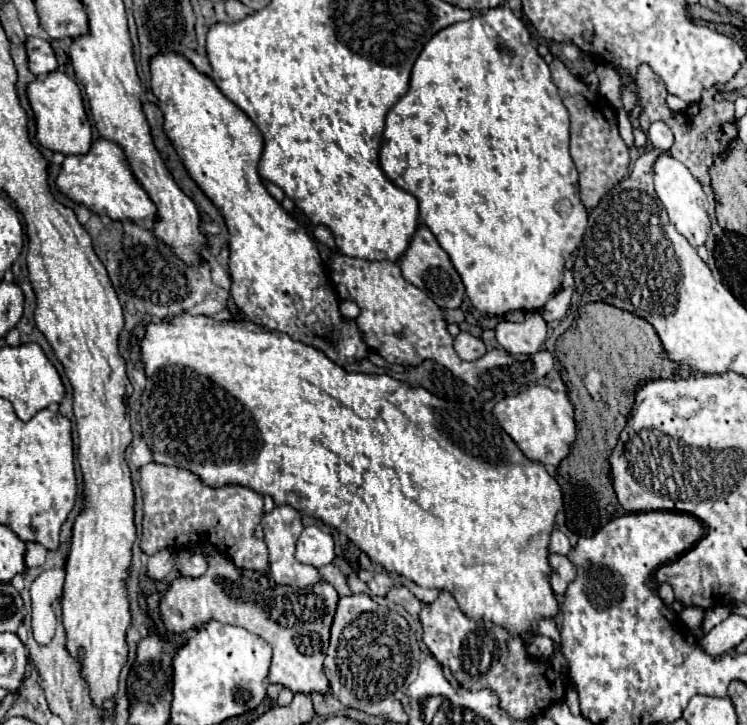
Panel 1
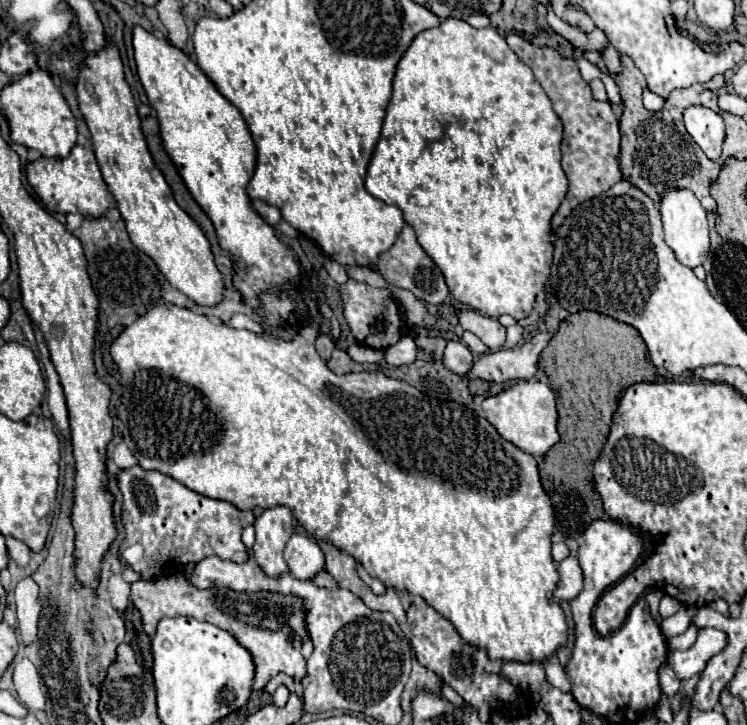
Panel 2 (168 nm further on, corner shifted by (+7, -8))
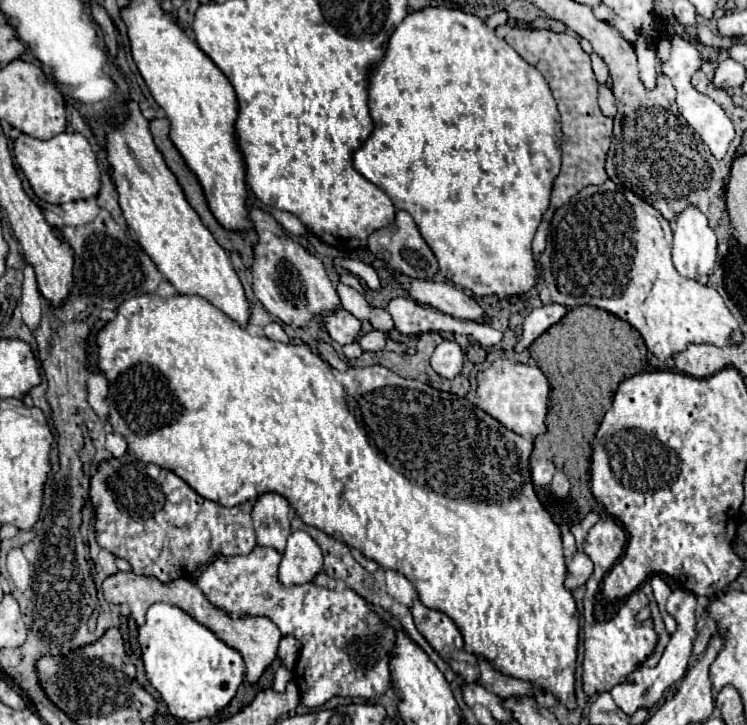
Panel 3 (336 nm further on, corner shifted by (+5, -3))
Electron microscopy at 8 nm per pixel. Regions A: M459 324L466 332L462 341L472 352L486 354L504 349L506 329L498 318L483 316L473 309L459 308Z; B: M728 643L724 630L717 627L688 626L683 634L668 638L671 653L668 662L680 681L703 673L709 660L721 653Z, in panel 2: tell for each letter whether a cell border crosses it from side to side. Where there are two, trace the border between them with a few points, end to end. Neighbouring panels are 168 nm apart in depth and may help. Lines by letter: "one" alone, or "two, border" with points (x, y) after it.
A: two, border (466, 331), (474, 333), (490, 350)
B: two, border (701, 628), (698, 631), (696, 640), (690, 647), (684, 650), (674, 649), (671, 651)

